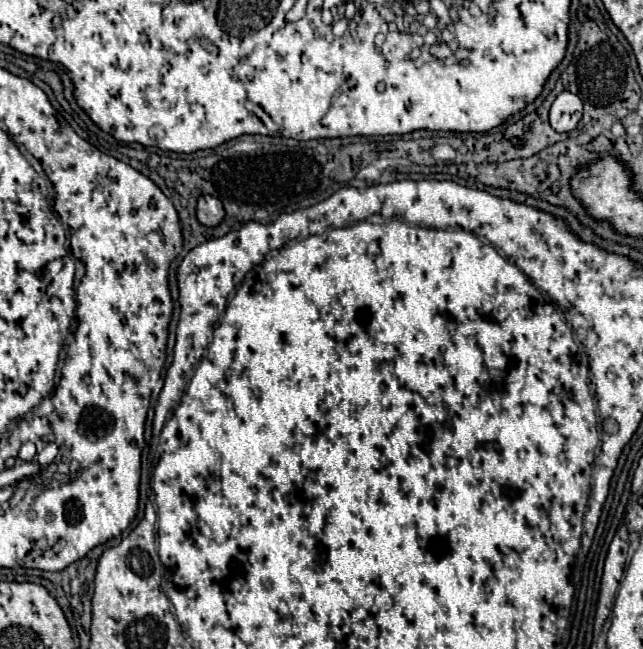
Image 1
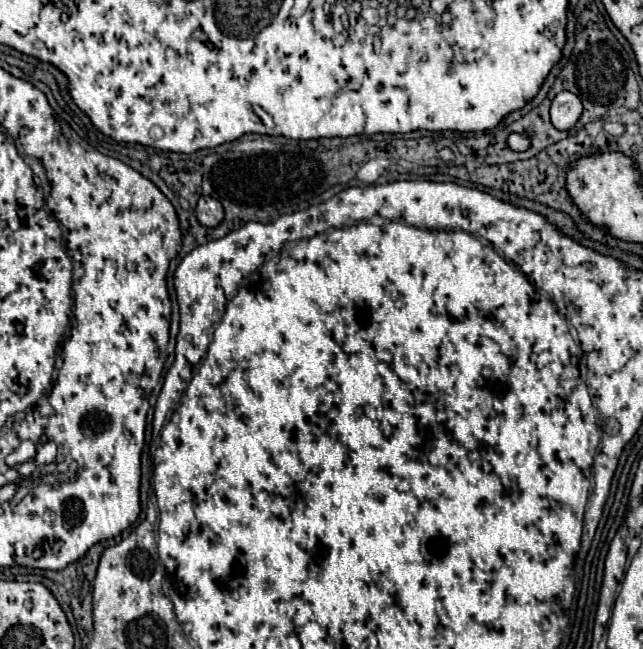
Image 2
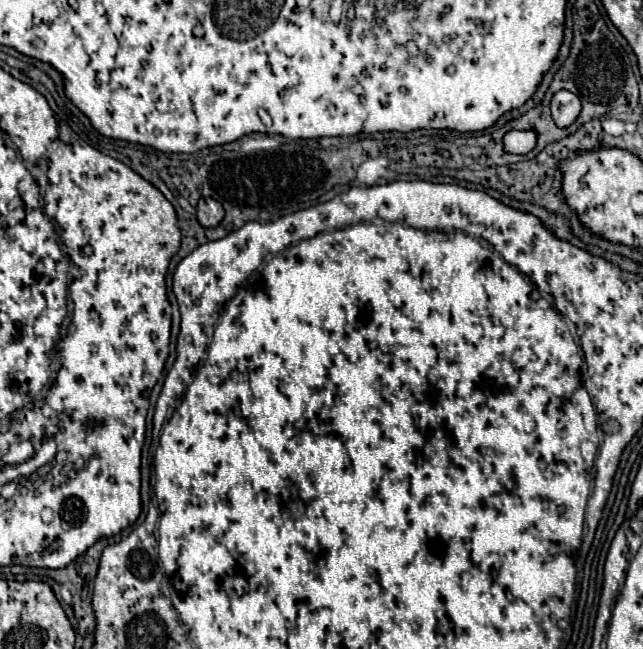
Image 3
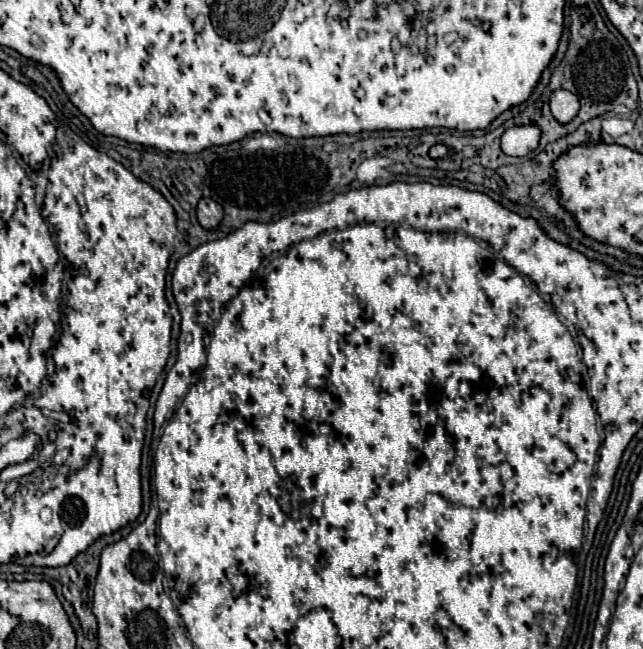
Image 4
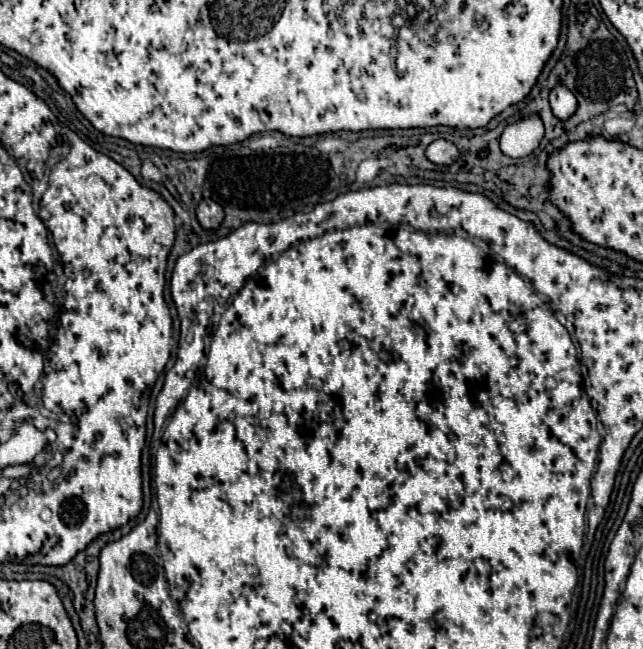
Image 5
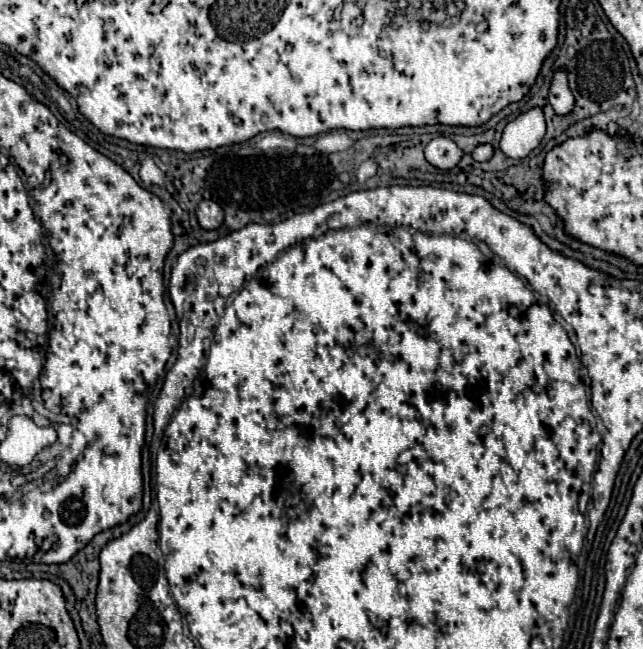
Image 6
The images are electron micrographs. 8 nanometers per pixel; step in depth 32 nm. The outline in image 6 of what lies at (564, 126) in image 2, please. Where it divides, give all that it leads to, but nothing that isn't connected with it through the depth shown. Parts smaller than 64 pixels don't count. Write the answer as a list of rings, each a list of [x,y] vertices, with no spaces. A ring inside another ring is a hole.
[[[556,68],[552,76],[552,86],[550,86],[550,104],[556,110],[556,114],[568,114],[574,106],[574,96],[568,88],[568,72],[564,68]]]

